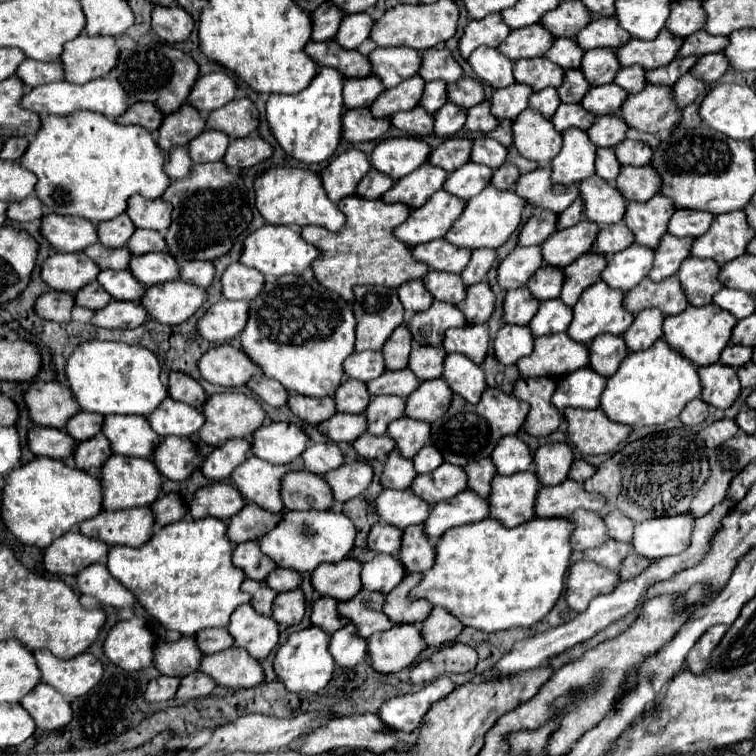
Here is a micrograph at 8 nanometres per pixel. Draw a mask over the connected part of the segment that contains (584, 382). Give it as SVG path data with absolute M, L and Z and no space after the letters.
M590 367L578 369L576 373L570 373L558 381L556 391L552 393L552 405L560 411L566 407L598 409L604 381L606 379L594 373Z

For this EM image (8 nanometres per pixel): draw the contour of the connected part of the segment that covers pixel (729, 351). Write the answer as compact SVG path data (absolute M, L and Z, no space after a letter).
M728 343L726 349L722 351L720 355L720 363L724 365L730 365L730 367L740 367L744 363L750 361L750 355L752 355L752 347L744 347L744 345L732 345Z

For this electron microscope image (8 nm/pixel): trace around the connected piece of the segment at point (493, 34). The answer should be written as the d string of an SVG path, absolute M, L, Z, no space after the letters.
M492 13L480 21L470 21L464 29L464 35L458 41L458 51L466 59L476 47L496 47L504 37L508 37L510 29L504 25L500 13Z

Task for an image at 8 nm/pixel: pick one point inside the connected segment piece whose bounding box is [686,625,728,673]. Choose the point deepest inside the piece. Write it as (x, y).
(698, 659)

